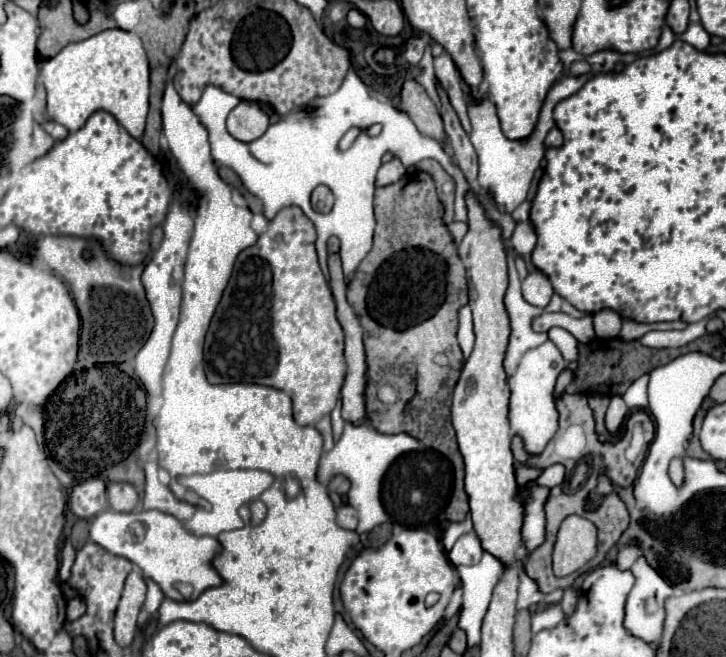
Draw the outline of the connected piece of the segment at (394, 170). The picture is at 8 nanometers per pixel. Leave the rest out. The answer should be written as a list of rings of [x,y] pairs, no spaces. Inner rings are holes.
[[[392,159],[388,163],[384,163],[380,169],[378,169],[378,175],[376,175],[376,187],[384,187],[384,185],[390,185],[390,183],[396,183],[400,181],[404,175],[404,167],[398,159]]]

